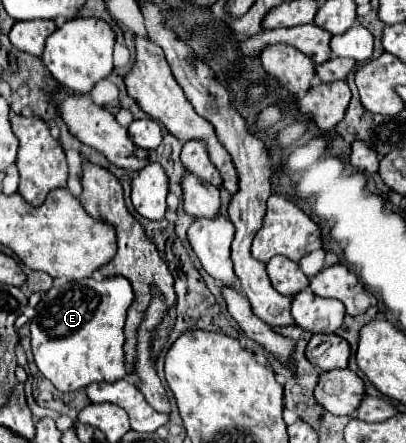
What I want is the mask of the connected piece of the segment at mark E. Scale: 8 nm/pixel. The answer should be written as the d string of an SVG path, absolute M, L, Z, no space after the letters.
M113 275L103 279L79 279L65 283L61 287L51 287L35 307L35 317L31 319L31 347L39 371L59 389L77 391L93 381L117 381L127 375L125 355L123 355L123 325L129 305L133 303L133 289L127 277Z

